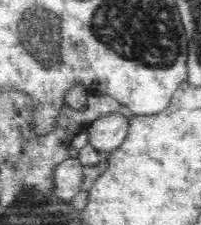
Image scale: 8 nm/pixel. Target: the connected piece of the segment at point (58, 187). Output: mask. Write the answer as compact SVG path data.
M78 158L65 159L63 163L55 167L53 171L53 192L60 200L69 202L73 201L79 191L81 191L81 183L83 183L83 167L84 165Z

